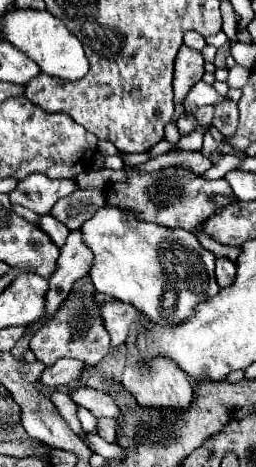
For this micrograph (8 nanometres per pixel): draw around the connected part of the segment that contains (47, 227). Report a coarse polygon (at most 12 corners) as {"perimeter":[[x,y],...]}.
{"perimeter":[[43,215],[39,227],[55,241],[65,245],[69,235],[61,221]]}

